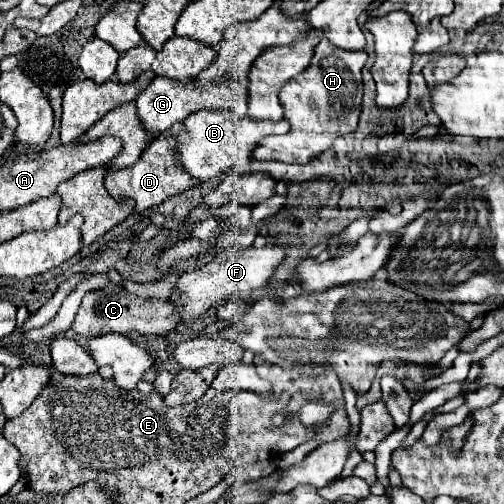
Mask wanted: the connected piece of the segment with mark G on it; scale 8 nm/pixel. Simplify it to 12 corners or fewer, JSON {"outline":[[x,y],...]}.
{"outline":[[155,76],[137,96],[139,120],[161,134],[189,114],[229,108],[247,114],[249,90],[197,86]]}

